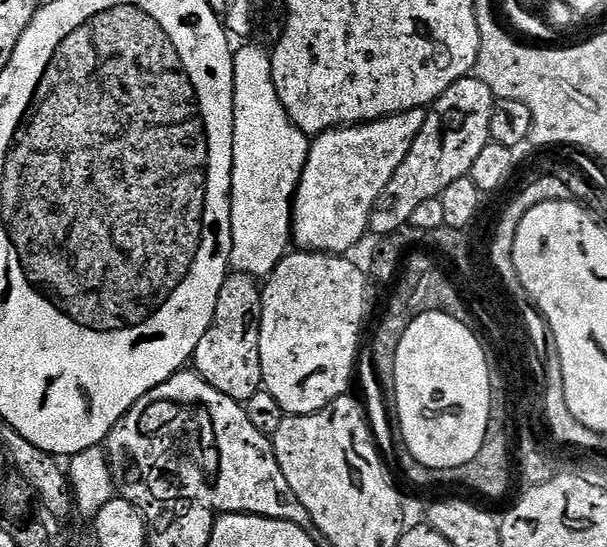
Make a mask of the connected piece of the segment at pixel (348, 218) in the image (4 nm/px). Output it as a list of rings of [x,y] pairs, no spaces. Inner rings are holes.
[[[423,108],[396,112],[393,116],[383,116],[369,124],[349,124],[343,128],[331,128],[311,141],[308,162],[296,188],[296,198],[292,206],[292,239],[295,247],[310,252],[351,253],[351,248],[370,232],[372,211],[394,170],[402,166],[406,154],[414,146],[414,138],[422,130],[428,112]]]

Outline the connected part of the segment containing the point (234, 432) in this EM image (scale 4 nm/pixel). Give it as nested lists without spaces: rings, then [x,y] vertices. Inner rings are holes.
[[[195,370],[175,372],[165,384],[158,385],[154,390],[140,398],[115,424],[114,430],[108,435],[104,446],[114,448],[112,450],[114,462],[120,460],[120,470],[124,470],[122,460],[146,458],[146,452],[142,452],[142,448],[146,450],[148,442],[144,442],[144,438],[140,438],[142,414],[152,404],[167,400],[187,402],[192,406],[205,404],[208,407],[208,414],[212,418],[210,432],[214,440],[216,436],[218,476],[207,482],[188,478],[186,480],[188,494],[192,494],[192,496],[200,494],[202,504],[204,504],[204,500],[206,500],[206,504],[210,504],[210,498],[212,498],[212,506],[216,506],[218,514],[248,512],[250,515],[262,515],[270,519],[293,519],[295,517],[296,495],[294,490],[290,488],[290,482],[286,480],[286,474],[282,472],[282,466],[278,464],[278,458],[272,449],[271,439],[263,436],[257,427],[250,422],[241,401],[230,398],[222,390],[216,390],[206,378],[200,376],[199,372]],[[134,450],[140,450],[140,452],[134,452]],[[122,452],[124,452],[124,456],[122,456]]]

